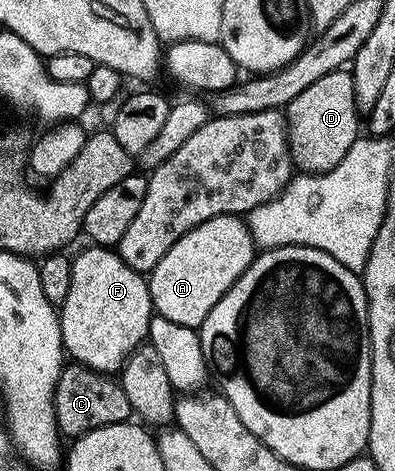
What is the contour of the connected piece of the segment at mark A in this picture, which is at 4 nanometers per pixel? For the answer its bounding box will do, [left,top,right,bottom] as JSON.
[148,213,255,329]

